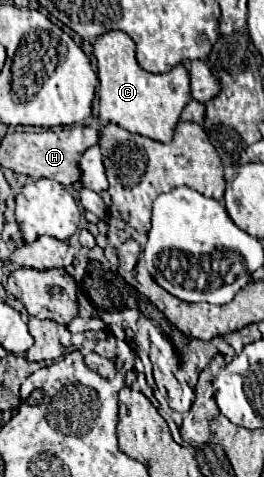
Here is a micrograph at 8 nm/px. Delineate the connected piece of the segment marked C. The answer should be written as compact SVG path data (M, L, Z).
M106 32L94 42L100 80L100 118L114 122L120 128L158 142L170 142L180 112L190 100L190 80L184 64L178 64L166 74L150 74L136 62L134 42L126 32Z

